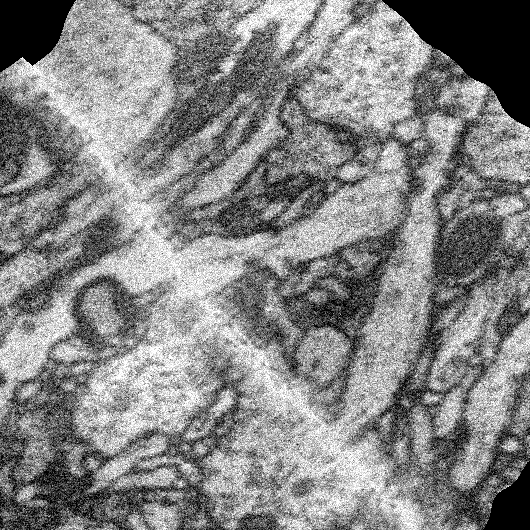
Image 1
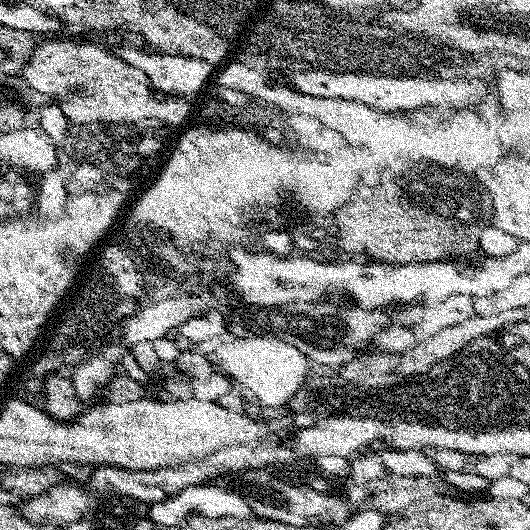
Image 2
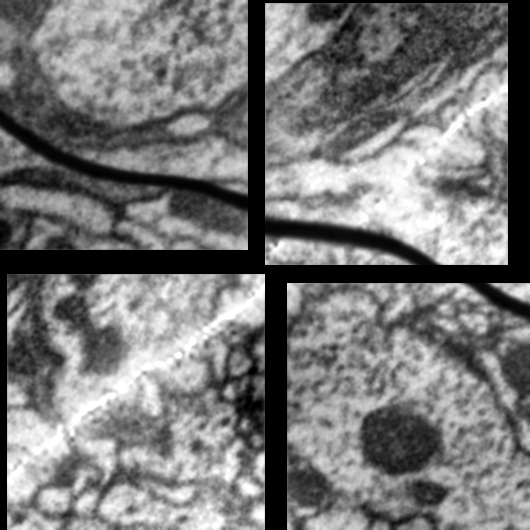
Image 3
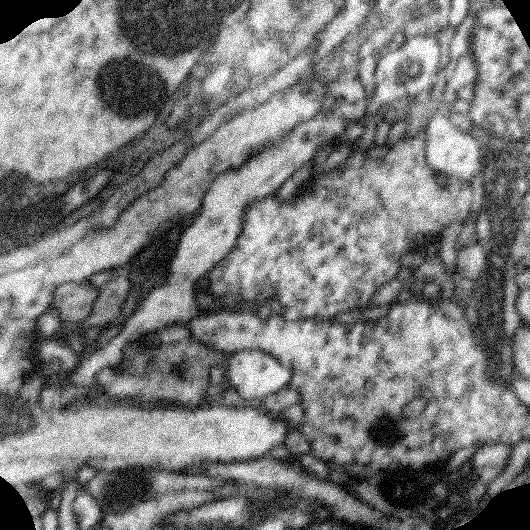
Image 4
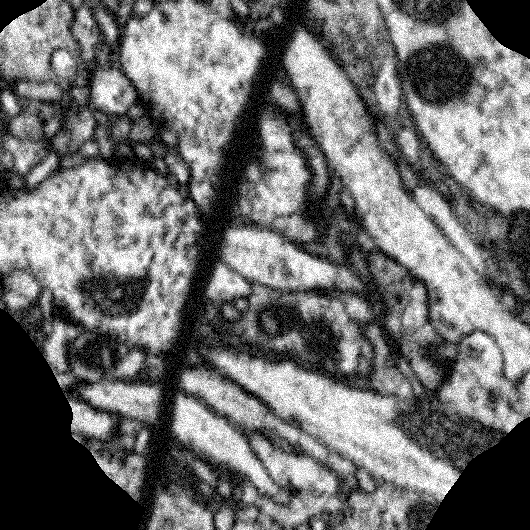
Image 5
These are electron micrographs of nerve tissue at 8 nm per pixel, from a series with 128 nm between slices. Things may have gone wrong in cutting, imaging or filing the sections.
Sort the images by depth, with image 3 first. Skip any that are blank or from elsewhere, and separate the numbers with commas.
3, 5, 4, 1, 2

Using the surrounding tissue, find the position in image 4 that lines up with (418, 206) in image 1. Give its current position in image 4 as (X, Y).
(97, 434)

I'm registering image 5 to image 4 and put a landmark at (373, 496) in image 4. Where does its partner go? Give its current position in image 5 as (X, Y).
(107, 365)

